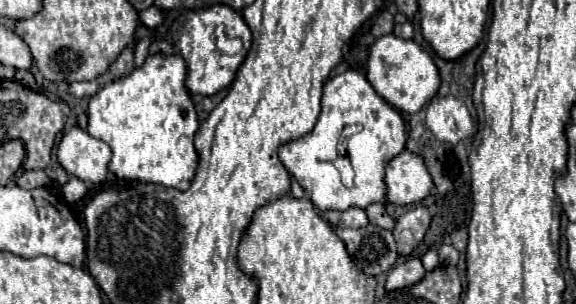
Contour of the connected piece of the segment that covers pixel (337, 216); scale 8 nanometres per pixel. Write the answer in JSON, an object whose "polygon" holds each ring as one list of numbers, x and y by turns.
{"polygon":[[346,209,346,211,326,211,322,213,334,227,352,227,352,229,360,229,360,227,366,227,370,221,368,221,368,215,364,209]]}

